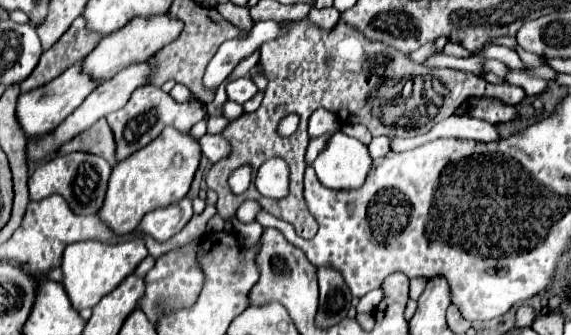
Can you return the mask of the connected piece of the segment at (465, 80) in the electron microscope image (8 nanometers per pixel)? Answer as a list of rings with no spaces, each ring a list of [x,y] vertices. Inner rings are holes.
[[[309,19],[301,21],[287,21],[287,31],[279,33],[279,39],[271,39],[263,43],[261,51],[261,69],[269,77],[269,87],[263,99],[263,105],[255,113],[243,113],[239,119],[231,121],[227,129],[223,131],[223,137],[231,141],[231,155],[219,163],[215,163],[207,175],[207,187],[217,191],[219,201],[217,201],[217,211],[223,219],[229,219],[235,215],[239,205],[247,199],[259,201],[259,205],[273,213],[275,217],[291,223],[303,239],[311,239],[317,233],[317,221],[315,217],[309,215],[305,199],[303,199],[303,173],[305,173],[305,151],[307,151],[307,119],[309,115],[325,107],[329,111],[335,111],[335,115],[343,123],[361,123],[365,125],[373,137],[387,135],[387,137],[415,137],[427,133],[433,125],[439,121],[447,119],[457,111],[457,107],[469,99],[469,97],[497,97],[509,105],[517,105],[525,99],[525,93],[521,87],[513,87],[509,83],[499,83],[491,85],[483,77],[467,73],[467,71],[457,71],[457,69],[445,69],[437,71],[437,79],[441,81],[441,101],[423,101],[423,99],[411,99],[411,97],[401,97],[389,93],[385,89],[385,65],[401,65],[409,55],[401,53],[385,43],[379,41],[369,41],[361,31],[355,27],[343,23],[343,19],[337,21],[337,25],[331,31],[319,29],[315,23]],[[297,113],[299,115],[299,127],[293,135],[281,137],[277,131],[277,125],[283,117]],[[269,157],[281,157],[289,163],[291,169],[291,193],[289,197],[275,201],[269,197],[261,197],[253,183],[257,169],[263,161]],[[241,165],[251,165],[252,182],[249,189],[241,195],[233,195],[229,189],[229,175],[241,167]]]

